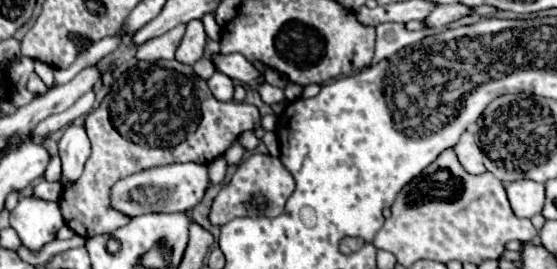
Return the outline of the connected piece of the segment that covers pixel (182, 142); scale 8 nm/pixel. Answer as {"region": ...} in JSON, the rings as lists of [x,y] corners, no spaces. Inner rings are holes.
{"region":[[[156,60],[156,62],[138,62],[134,68],[126,70],[112,86],[110,92],[104,96],[102,104],[92,110],[86,116],[84,128],[88,134],[88,140],[92,144],[92,154],[86,160],[84,174],[80,180],[62,192],[60,198],[60,210],[66,220],[66,224],[80,236],[92,238],[96,234],[112,232],[120,226],[126,226],[130,222],[130,216],[118,212],[110,204],[110,190],[120,180],[134,172],[140,172],[144,168],[164,166],[172,162],[200,162],[208,164],[216,156],[224,154],[228,146],[246,130],[254,128],[254,122],[258,120],[256,106],[240,104],[240,102],[218,102],[206,80],[196,76],[192,66],[184,66],[176,60]]]}

